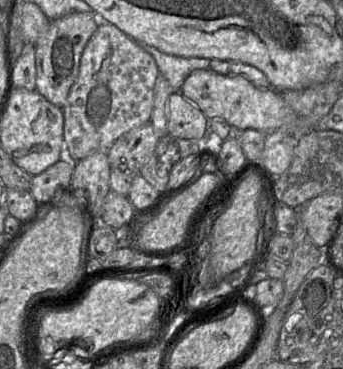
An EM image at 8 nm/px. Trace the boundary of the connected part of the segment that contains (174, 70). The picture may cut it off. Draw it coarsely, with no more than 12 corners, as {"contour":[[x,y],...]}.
{"contour":[[140,44],[155,60],[172,91],[191,72],[208,69],[209,59],[169,55]]}

